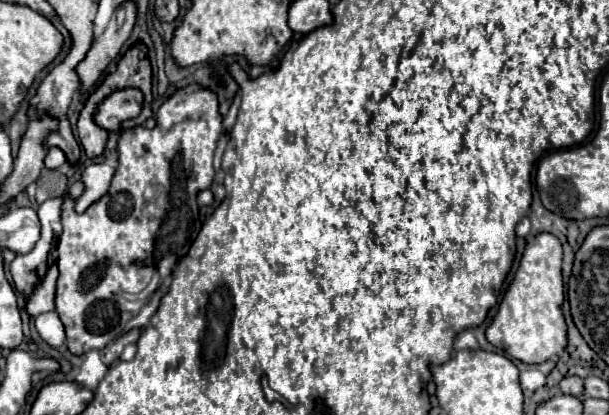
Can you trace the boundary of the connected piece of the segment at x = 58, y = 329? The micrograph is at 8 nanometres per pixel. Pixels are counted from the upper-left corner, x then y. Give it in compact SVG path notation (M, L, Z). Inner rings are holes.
M55 311L37 315L35 317L35 329L37 329L39 337L45 343L49 343L51 347L61 347L65 341L65 327L63 327L63 323Z

